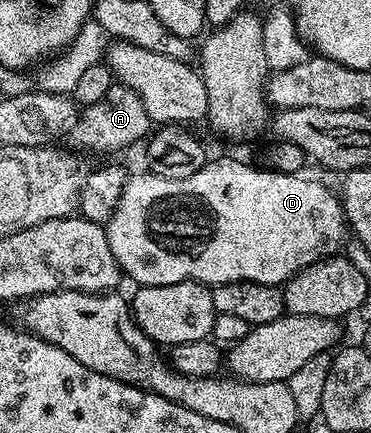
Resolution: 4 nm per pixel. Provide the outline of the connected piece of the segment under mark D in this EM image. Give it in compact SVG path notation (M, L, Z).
M212 158L200 171L184 179L170 179L158 173L152 173L152 175L132 174L121 193L118 205L115 206L115 212L105 224L109 247L113 249L113 257L119 265L120 272L126 278L128 275L139 287L177 285L190 279L195 280L196 283L206 283L208 285L232 283L233 281L253 281L261 285L279 287L286 284L287 280L292 279L301 269L305 269L321 259L340 254L349 239L349 224L347 215L343 212L340 196L336 192L334 195L325 184L318 183L315 179L306 179L303 173L291 174L289 172L264 169L262 166L259 167L250 167L249 164L242 163L239 159Z

